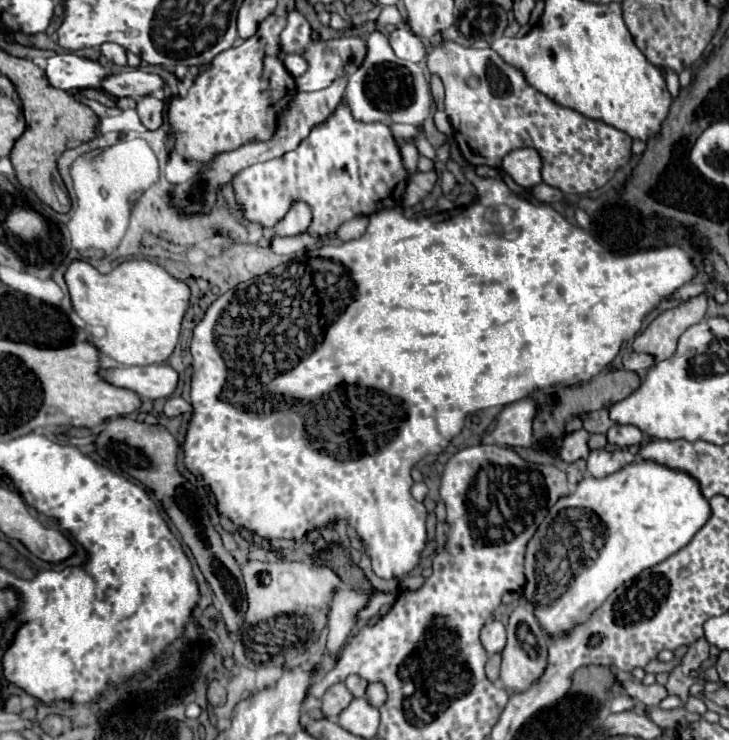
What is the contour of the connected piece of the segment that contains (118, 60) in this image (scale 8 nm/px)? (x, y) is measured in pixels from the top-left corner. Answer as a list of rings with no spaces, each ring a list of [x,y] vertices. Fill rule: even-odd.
[[[106,42],[106,44],[100,46],[100,50],[102,50],[102,54],[104,54],[110,62],[114,62],[116,66],[126,66],[126,50],[124,50],[122,46],[112,44],[112,42]]]

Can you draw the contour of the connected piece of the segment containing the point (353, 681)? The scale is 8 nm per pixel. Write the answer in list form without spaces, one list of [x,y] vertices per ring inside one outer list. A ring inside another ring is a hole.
[[[348,676],[344,684],[348,686],[348,690],[350,690],[356,698],[366,698],[366,688],[368,688],[368,682],[366,682],[366,680],[362,680],[360,676]]]

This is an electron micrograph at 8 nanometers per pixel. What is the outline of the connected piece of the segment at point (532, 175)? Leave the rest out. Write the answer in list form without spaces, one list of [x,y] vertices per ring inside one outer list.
[[[520,148],[510,152],[502,162],[502,170],[508,172],[522,188],[542,184],[542,158],[536,148]]]

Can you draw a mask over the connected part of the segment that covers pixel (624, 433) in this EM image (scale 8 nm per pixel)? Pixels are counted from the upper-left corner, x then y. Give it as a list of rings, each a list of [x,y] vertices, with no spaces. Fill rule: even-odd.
[[[612,426],[608,430],[608,440],[620,448],[628,448],[628,446],[638,446],[644,440],[644,434],[640,428],[634,426]]]

